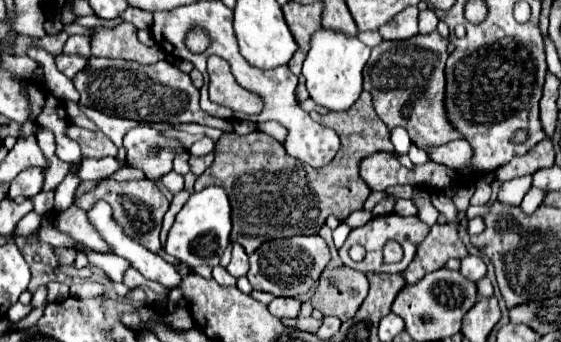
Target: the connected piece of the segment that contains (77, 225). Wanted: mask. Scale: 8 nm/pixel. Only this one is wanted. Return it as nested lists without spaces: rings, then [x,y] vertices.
[[[72,203],[64,212],[60,212],[55,218],[54,225],[60,228],[62,232],[70,234],[74,240],[84,242],[86,246],[90,246],[92,250],[98,252],[110,252],[108,244],[104,242],[104,238],[100,238],[100,234],[96,234],[94,226],[87,220],[87,215],[83,210]]]

